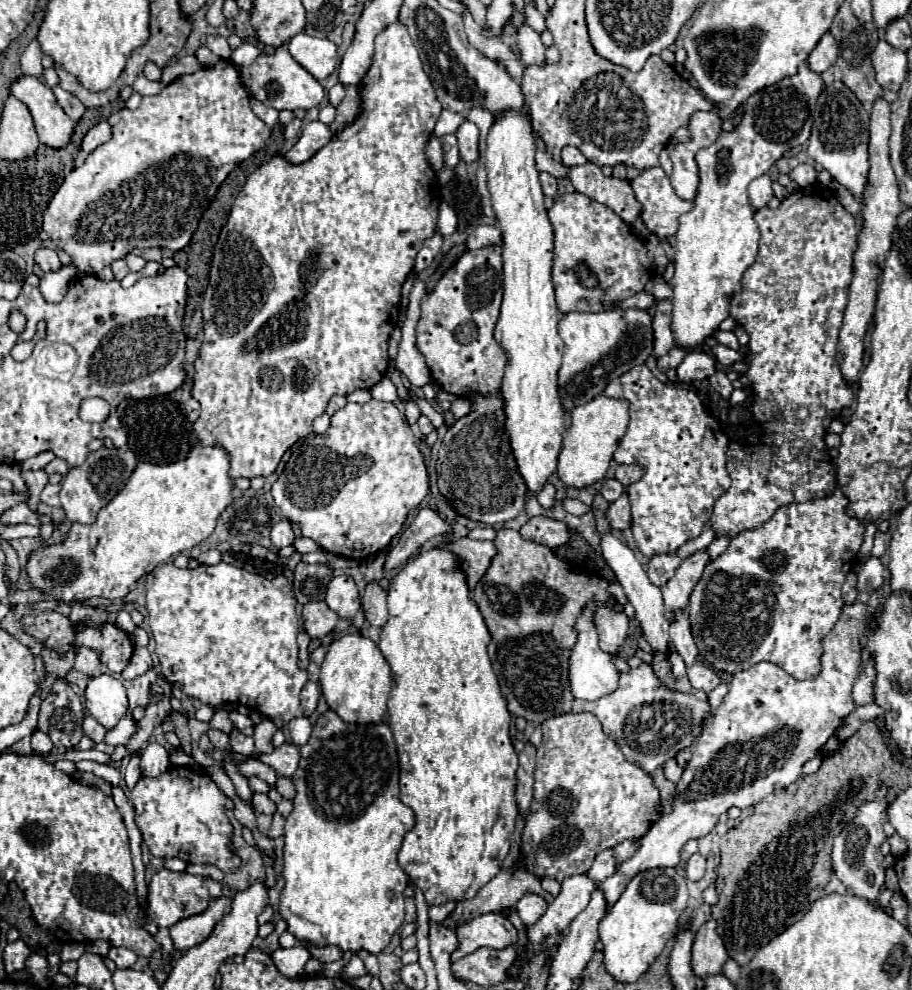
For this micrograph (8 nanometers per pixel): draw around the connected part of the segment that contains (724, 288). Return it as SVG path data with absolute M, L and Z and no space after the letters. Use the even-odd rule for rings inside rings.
M802 63L796 75L754 93L746 101L744 117L732 133L722 131L710 147L698 151L700 187L694 209L680 217L674 245L676 271L670 281L674 291L672 333L678 347L692 349L704 343L728 317L730 299L742 291L742 275L758 255L760 231L746 187L752 179L764 175L786 151L808 141L820 91L820 75Z

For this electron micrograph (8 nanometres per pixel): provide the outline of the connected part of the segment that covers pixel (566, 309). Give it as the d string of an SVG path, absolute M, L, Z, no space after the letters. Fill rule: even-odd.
M574 191L556 197L548 217L554 227L552 283L562 313L616 309L616 303L640 293L652 277L650 259L646 267L644 241L610 207Z

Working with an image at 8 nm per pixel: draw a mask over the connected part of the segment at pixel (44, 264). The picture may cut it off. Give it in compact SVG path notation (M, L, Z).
M40 247L34 255L36 263L42 267L42 271L56 271L62 263L60 263L60 257L56 253L56 249L50 249L50 247Z

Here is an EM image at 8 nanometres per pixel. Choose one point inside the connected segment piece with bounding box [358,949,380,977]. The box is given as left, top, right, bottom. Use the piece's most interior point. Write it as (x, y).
(370, 961)

